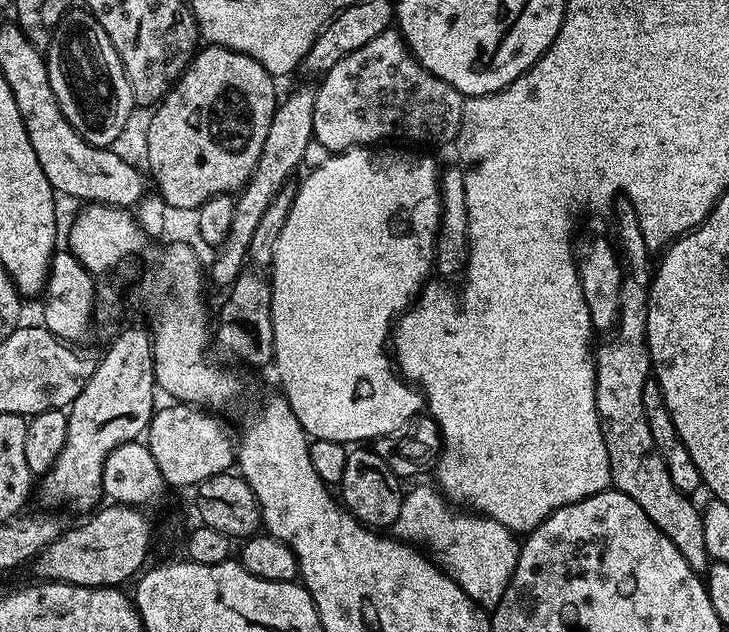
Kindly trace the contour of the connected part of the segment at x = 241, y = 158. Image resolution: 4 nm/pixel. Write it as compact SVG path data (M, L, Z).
M204 46L197 51L188 64L188 69L180 75L176 85L168 91L167 96L155 105L153 122L150 125L148 136L148 168L150 176L156 179L155 191L164 199L170 207L188 207L199 208L210 198L214 198L220 192L229 194L239 193L240 189L247 184L248 180L254 174L254 166L258 166L258 158L262 154L262 142L266 142L266 130L270 130L272 116L276 112L278 95L276 96L277 81L266 69L254 58L250 58L241 52L235 52L229 48L217 48L215 46Z

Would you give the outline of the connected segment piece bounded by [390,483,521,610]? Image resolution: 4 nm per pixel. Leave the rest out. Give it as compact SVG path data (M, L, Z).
M420 484L405 493L402 509L392 523L391 535L404 543L425 545L433 563L441 567L477 607L494 610L517 568L519 537L488 516L462 513L465 511L457 510L435 485L429 484Z

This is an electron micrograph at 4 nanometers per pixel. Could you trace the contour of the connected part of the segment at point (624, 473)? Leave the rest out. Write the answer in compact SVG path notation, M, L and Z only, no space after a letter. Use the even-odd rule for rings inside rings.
M617 196L614 201L614 213L616 212L616 236L614 235L615 243L618 245L619 255L622 257L624 272L624 281L622 282L622 294L620 295L620 316L616 320L616 326L611 333L612 336L599 349L594 352L594 367L596 370L596 412L600 416L600 429L602 430L602 438L606 442L606 454L610 458L610 474L612 475L611 487L615 491L626 494L630 498L634 498L634 502L638 502L638 506L642 506L642 510L646 510L646 518L650 518L650 522L654 522L654 526L658 526L658 530L662 530L662 534L666 534L666 538L670 538L670 542L674 542L674 546L678 546L678 554L682 554L682 558L686 558L686 562L692 567L697 574L707 573L710 557L706 550L706 538L702 535L702 512L699 507L695 508L692 505L693 497L687 492L678 490L678 486L674 486L674 482L670 482L670 470L666 470L666 462L660 456L660 452L654 446L654 438L650 434L650 422L646 422L646 410L642 406L642 390L644 383L650 379L652 371L652 359L648 353L648 289L650 284L650 264L648 268L648 256L650 249L646 246L646 238L642 238L642 226L638 222L638 214L634 210L634 206L625 196Z

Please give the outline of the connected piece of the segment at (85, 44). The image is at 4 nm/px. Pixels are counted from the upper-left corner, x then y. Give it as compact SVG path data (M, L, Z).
M73 6L60 19L48 43L46 59L54 98L58 98L58 106L62 114L66 114L70 126L94 146L106 148L115 145L134 107L132 91L118 58L118 50L114 50L114 42L110 42L110 34L102 30L87 7Z

